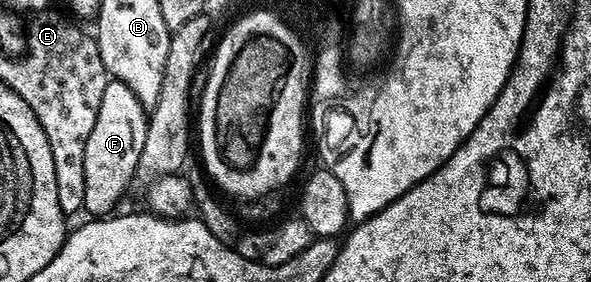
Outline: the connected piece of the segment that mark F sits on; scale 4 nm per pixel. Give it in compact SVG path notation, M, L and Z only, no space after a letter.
M110 79L109 85L103 90L103 102L99 102L99 114L95 118L95 127L91 130L91 138L87 138L87 150L83 150L84 211L93 218L104 218L114 211L113 208L125 196L129 183L134 183L139 166L139 154L145 149L147 134L147 110L135 98L131 86Z

